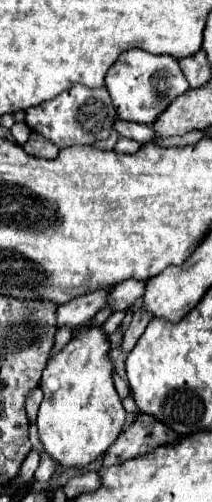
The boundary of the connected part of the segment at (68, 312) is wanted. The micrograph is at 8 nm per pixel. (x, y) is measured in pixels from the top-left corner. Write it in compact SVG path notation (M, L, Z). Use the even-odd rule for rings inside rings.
M104 287L104 289L98 289L98 291L86 293L78 299L72 299L66 305L60 305L58 311L56 311L58 325L70 325L72 329L76 329L82 323L90 321L106 305L110 291L112 291L112 287Z

